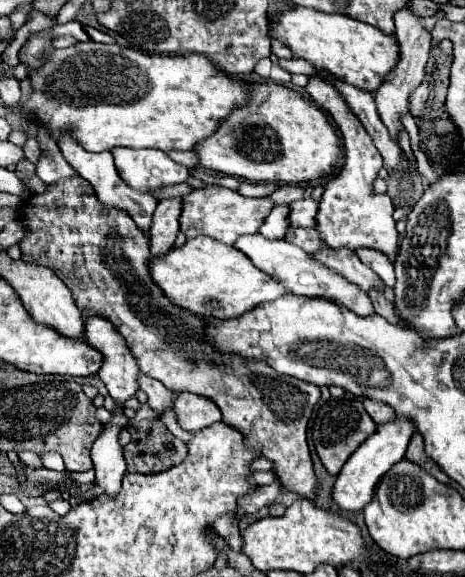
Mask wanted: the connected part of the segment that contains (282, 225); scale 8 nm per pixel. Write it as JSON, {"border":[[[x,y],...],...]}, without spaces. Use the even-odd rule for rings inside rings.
{"border":[[[279,204],[271,210],[271,214],[265,218],[263,226],[261,226],[261,234],[267,238],[267,240],[283,240],[287,230],[291,228],[289,224],[289,206],[287,204]]]}

